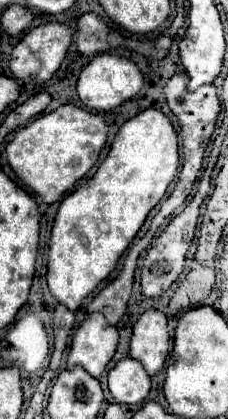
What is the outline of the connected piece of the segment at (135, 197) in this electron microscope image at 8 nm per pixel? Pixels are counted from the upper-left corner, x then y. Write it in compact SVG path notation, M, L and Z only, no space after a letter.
M145 109L121 125L97 173L61 201L61 207L55 215L55 223L51 229L47 283L49 283L51 295L69 311L77 311L83 299L89 293L93 293L95 287L113 273L113 269L117 267L117 261L127 251L129 243L141 229L149 211L165 195L167 185L173 181L177 173L177 165L179 165L177 149L179 149L177 135L171 121L157 109Z

